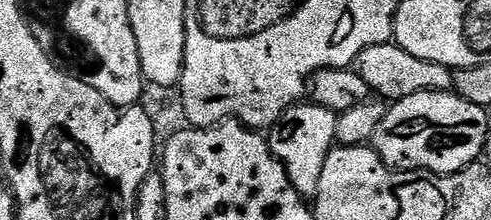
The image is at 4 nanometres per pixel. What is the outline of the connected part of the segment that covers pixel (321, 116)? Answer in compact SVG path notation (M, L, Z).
M298 102L292 108L288 108L273 123L272 128L268 129L267 139L273 157L280 160L287 170L287 178L300 196L316 197L319 178L323 174L323 162L327 162L329 153L335 147L337 118L338 113L327 110L323 106L312 102Z

